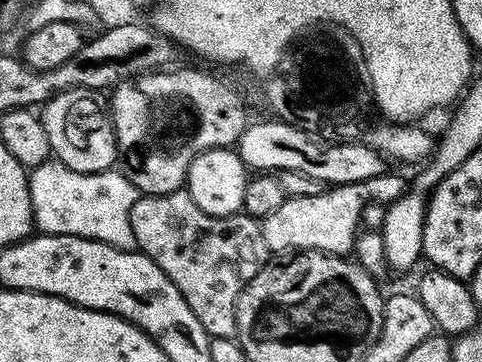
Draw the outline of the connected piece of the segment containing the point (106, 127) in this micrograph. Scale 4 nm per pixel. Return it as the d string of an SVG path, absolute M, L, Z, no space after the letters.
M67 88L48 103L39 113L46 134L50 138L52 156L70 170L82 174L106 172L118 157L116 130L112 127L109 109L100 101L101 93L90 88Z

